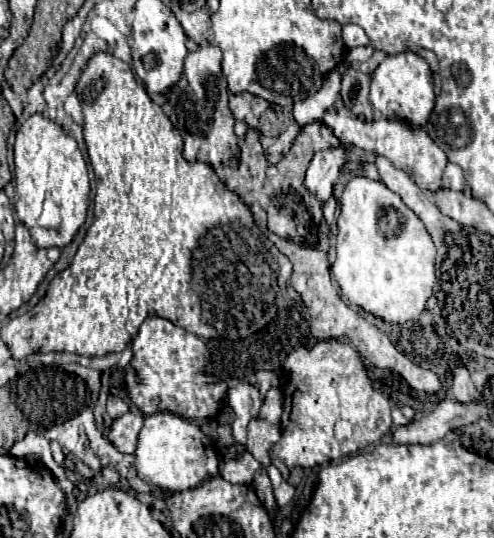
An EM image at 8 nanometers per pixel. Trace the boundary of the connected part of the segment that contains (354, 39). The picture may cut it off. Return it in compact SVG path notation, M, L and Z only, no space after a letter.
M345 24L343 26L343 42L347 48L355 48L355 46L367 46L369 38L363 32L363 28L359 28L355 24Z

